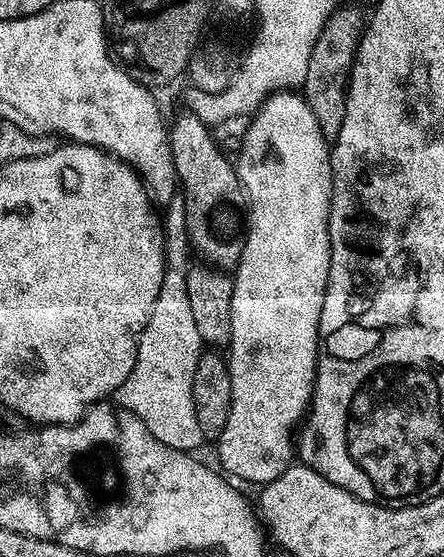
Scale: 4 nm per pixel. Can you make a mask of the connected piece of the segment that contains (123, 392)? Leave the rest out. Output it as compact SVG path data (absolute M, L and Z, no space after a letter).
M176 196L166 203L164 212L161 214L161 225L163 227L163 279L161 280L161 292L157 292L157 300L153 300L153 312L149 312L149 320L139 337L137 344L137 360L133 364L133 372L115 391L114 401L129 411L131 415L138 418L139 425L147 429L147 433L155 437L156 442L169 444L171 450L185 450L195 452L205 435L201 432L201 424L197 424L197 412L193 400L193 372L197 372L197 360L203 353L205 347L201 336L197 332L197 324L193 321L193 311L189 305L189 291L185 288L187 269L193 264L193 256L189 251L191 241L187 235L185 224L185 204L182 197Z

